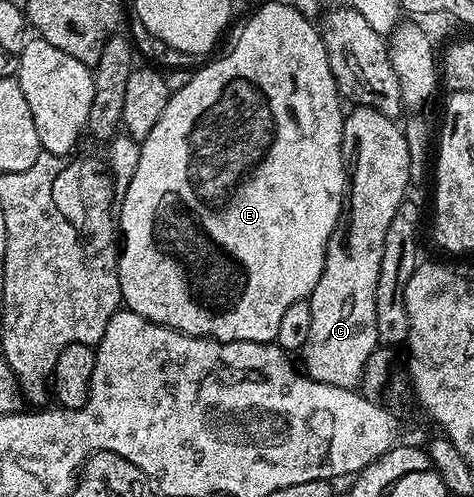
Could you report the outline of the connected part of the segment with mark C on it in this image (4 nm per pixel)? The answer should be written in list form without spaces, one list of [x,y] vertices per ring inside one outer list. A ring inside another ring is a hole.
[[[355,105],[353,109],[342,119],[342,157],[352,163],[352,173],[348,178],[348,221],[345,223],[346,235],[342,238],[346,254],[330,252],[326,255],[324,272],[320,272],[320,280],[308,299],[312,332],[308,332],[308,340],[300,351],[301,357],[306,357],[304,370],[309,377],[345,390],[361,383],[364,364],[380,345],[376,332],[376,284],[380,276],[380,260],[384,256],[384,236],[388,236],[392,216],[396,216],[403,202],[407,201],[406,190],[411,189],[408,140],[403,127],[395,119],[367,106]]]

